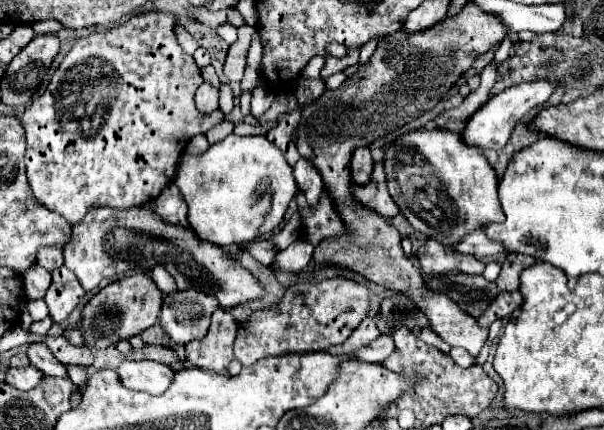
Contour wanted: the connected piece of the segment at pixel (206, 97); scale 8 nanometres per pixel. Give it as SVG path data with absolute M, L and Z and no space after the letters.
M204 82L198 90L196 90L196 108L202 112L202 114L210 114L214 110L218 110L218 90Z

